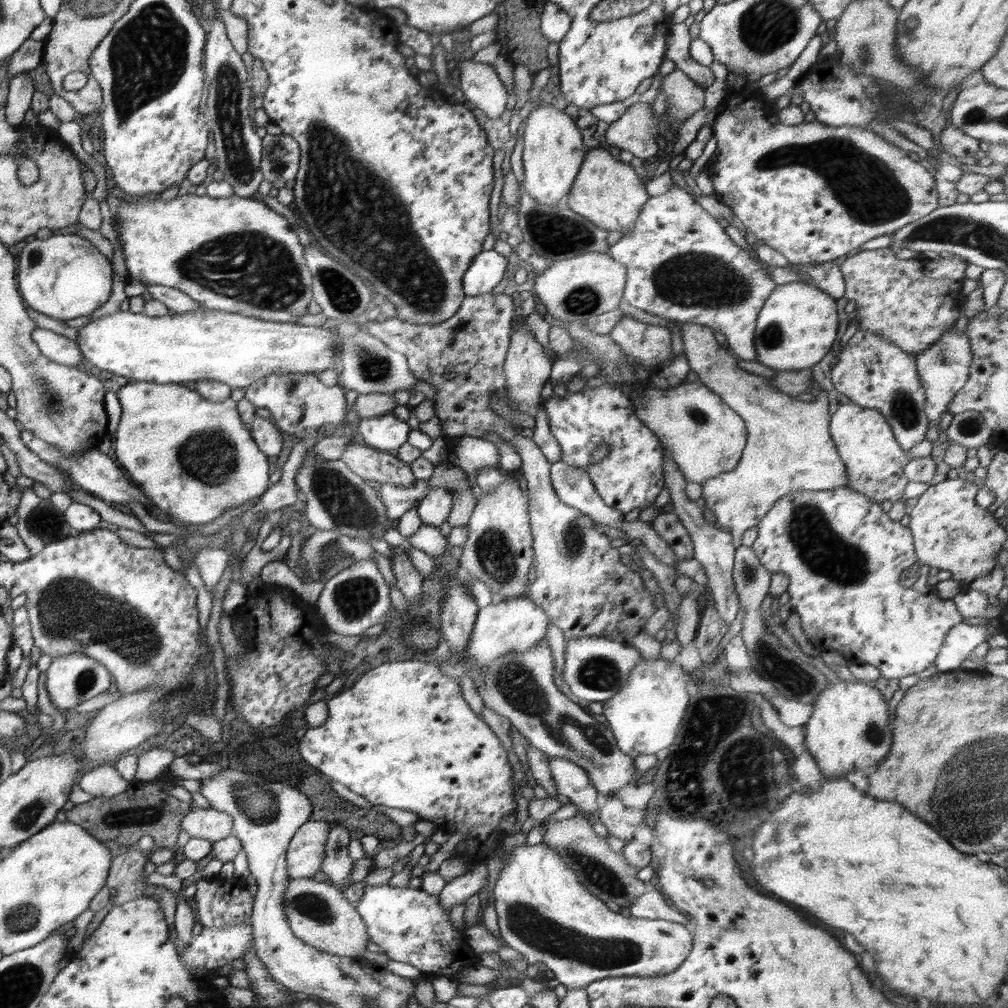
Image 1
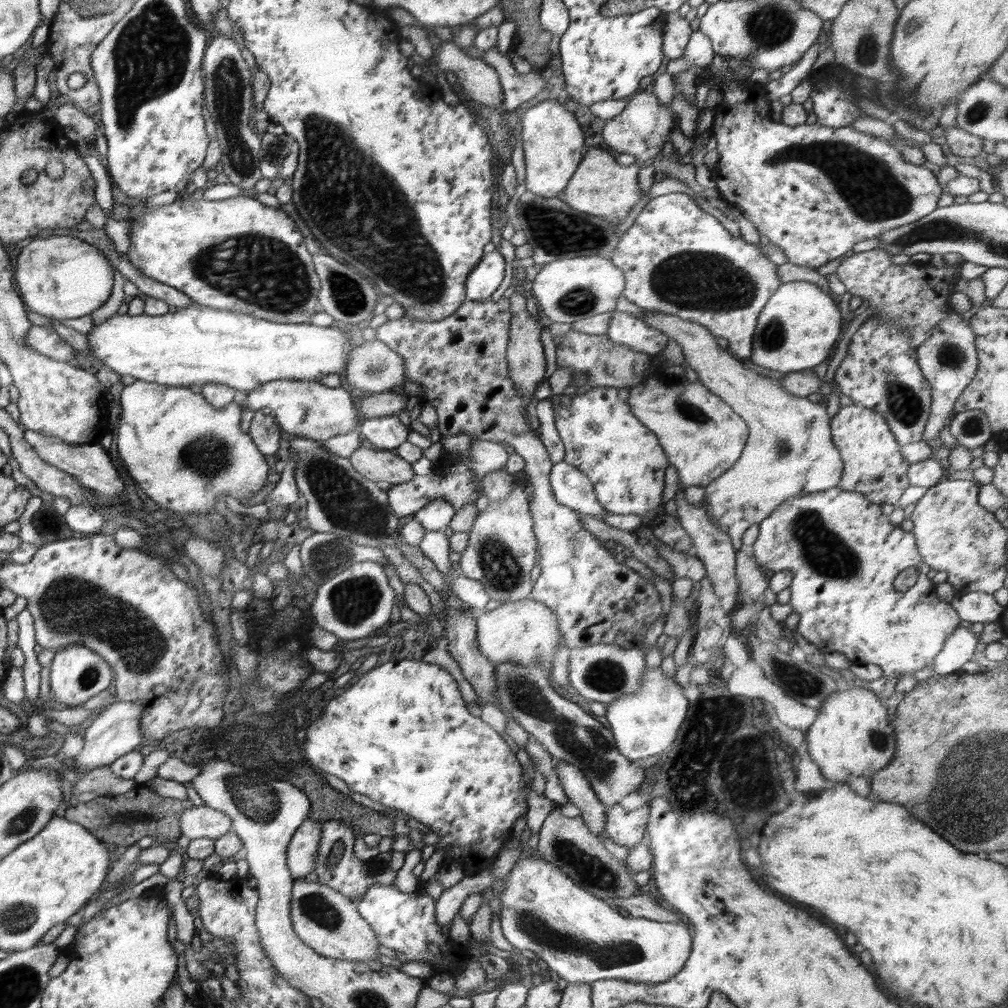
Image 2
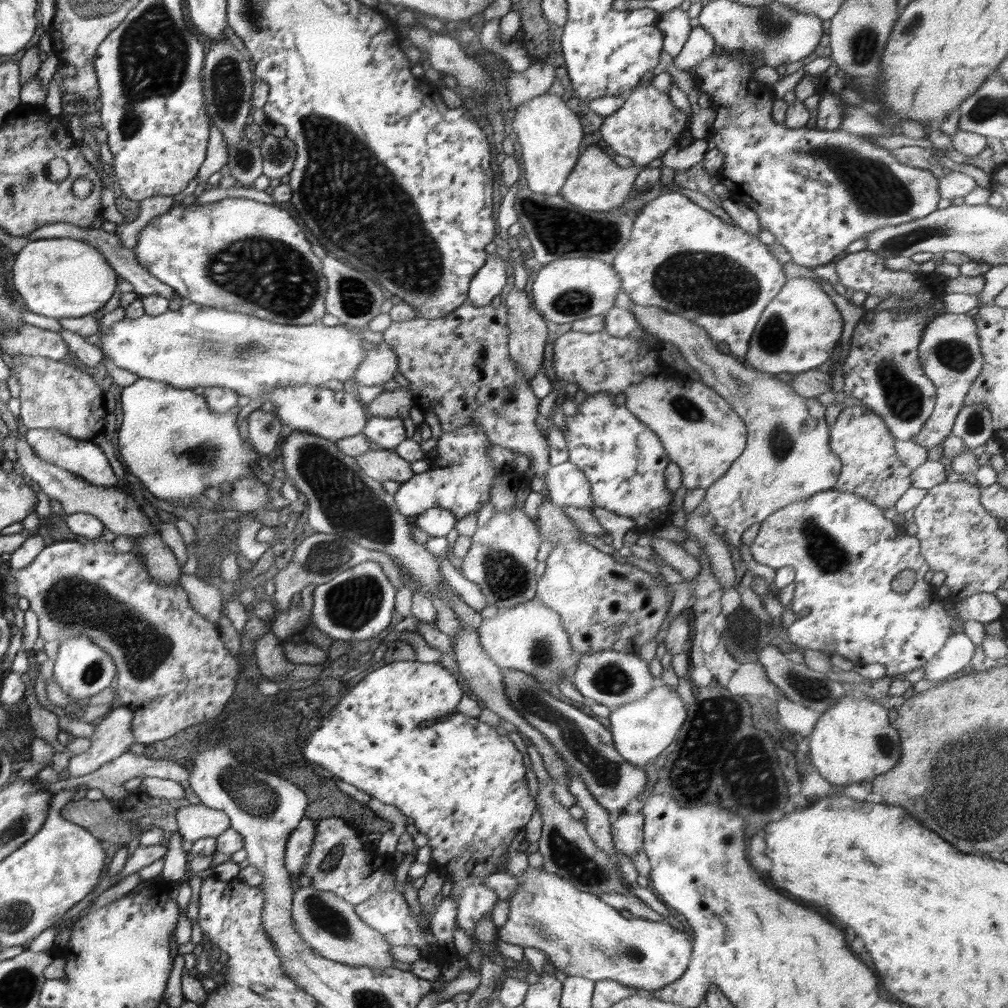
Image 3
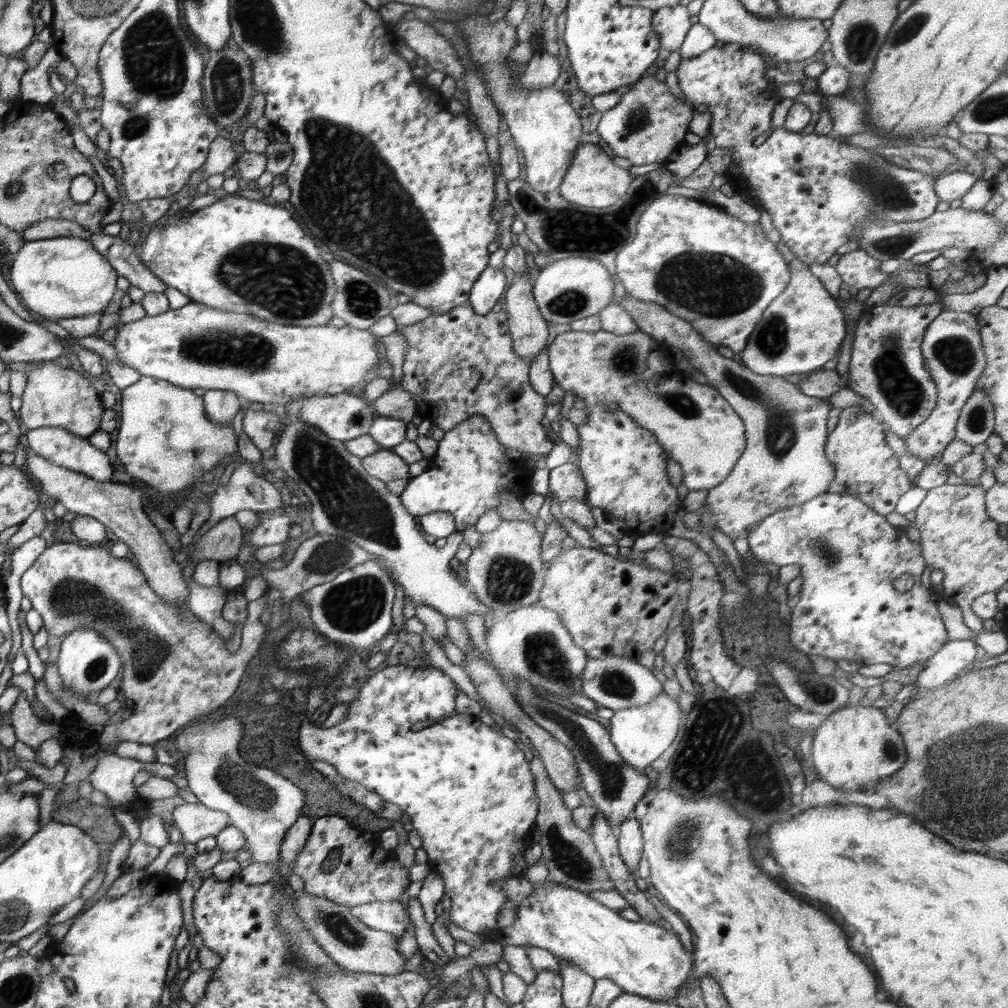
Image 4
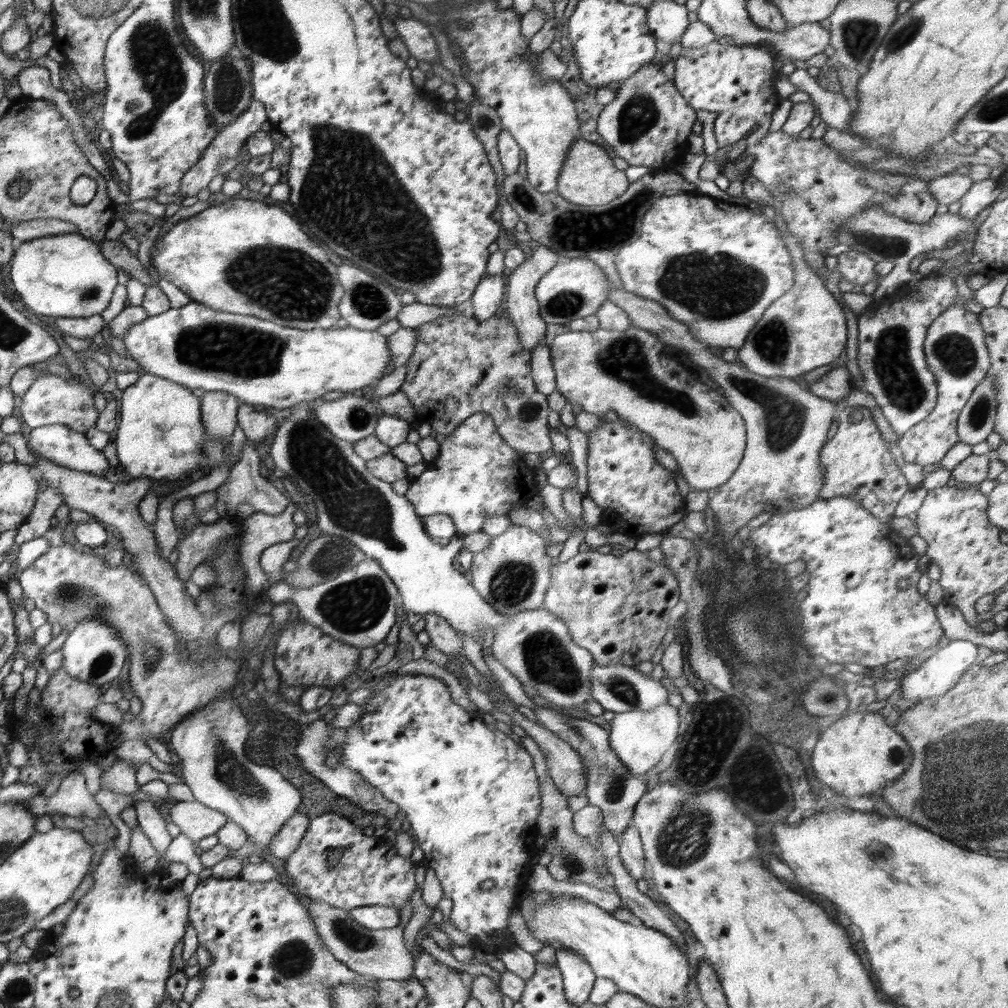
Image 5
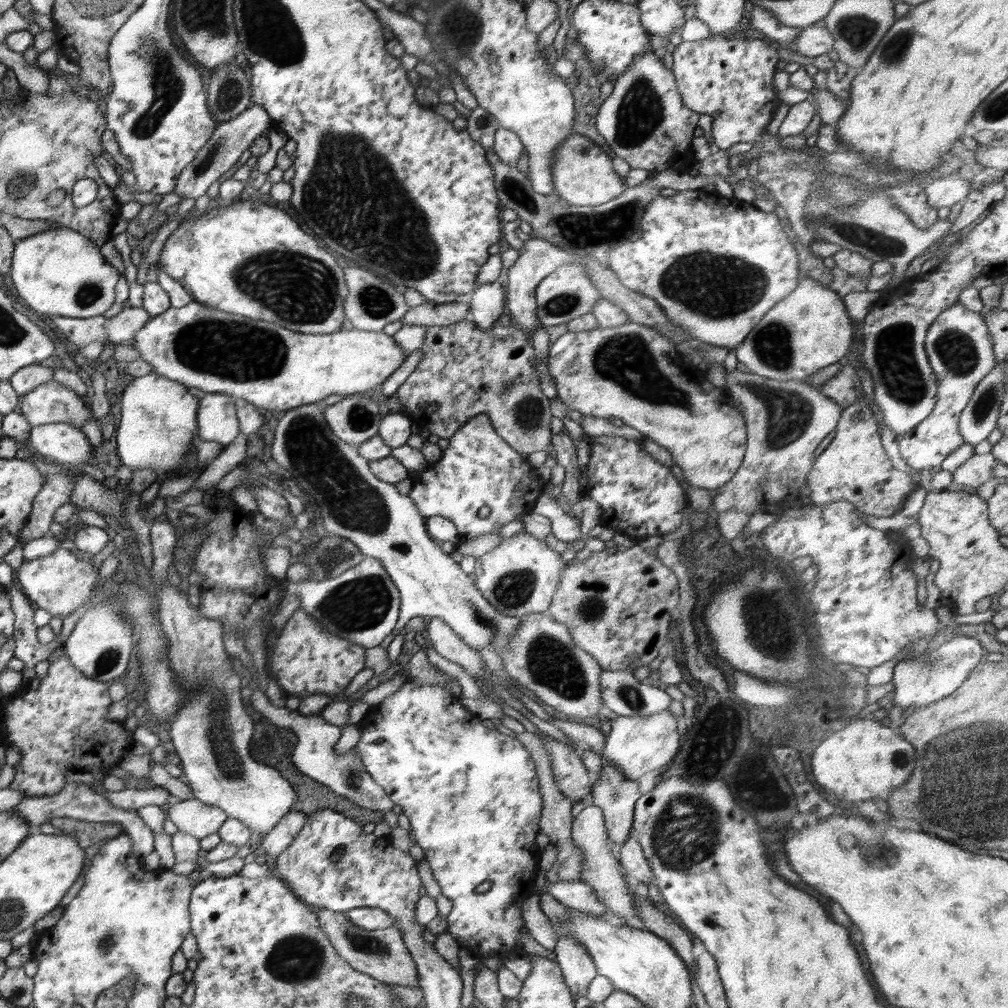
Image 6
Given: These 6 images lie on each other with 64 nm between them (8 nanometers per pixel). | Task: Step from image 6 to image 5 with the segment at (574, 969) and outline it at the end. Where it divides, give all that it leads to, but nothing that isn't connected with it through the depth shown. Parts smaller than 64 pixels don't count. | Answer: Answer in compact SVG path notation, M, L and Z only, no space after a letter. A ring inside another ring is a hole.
M557 950L555 966L560 970L566 998L577 1007L588 1001L595 984L595 975L588 962L576 952Z

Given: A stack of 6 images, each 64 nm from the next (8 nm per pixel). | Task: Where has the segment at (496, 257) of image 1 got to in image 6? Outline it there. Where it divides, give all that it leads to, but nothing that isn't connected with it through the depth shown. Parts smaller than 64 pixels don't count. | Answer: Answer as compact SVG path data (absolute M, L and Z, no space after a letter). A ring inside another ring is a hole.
M499 280L476 287L468 299L473 321L484 332L492 328L504 312L505 291Z

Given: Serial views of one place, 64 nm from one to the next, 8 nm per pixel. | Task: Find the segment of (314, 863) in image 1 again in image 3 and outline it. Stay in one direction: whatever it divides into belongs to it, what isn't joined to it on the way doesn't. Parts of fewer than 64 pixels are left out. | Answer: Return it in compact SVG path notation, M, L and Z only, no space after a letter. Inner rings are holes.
M304 817L288 837L285 850L285 867L294 876L301 874L305 856L309 853L315 837L317 823Z

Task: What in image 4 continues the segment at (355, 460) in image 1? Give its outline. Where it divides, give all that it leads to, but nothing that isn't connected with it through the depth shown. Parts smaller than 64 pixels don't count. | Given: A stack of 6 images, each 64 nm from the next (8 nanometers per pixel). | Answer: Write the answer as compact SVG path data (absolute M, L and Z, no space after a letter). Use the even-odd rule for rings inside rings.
M382 448L379 452L361 460L362 467L370 476L375 476L382 483L398 478L407 478L409 465L393 451Z

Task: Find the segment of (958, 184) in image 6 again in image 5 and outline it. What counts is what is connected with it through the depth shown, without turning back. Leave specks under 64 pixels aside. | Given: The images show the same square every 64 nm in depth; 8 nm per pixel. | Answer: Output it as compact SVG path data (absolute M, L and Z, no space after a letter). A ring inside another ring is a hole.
M948 173L932 179L928 186L929 192L933 194L936 202L948 206L960 200L973 184L974 182L969 176Z

